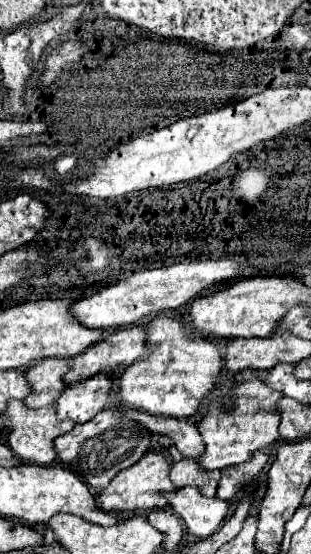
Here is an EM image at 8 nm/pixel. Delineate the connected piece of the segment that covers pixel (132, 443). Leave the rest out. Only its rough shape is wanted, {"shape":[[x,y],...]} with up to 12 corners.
{"shape":[[103,410],[55,438],[59,460],[103,490],[151,432]]}

